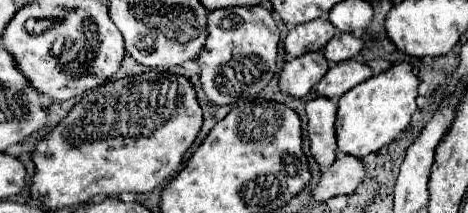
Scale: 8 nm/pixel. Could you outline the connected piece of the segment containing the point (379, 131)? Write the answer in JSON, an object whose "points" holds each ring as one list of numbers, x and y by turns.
{"points":[[397,61,389,69,373,75,361,85,353,87,345,93,337,103,337,145,339,151,365,157,371,151,379,151,397,139,401,131,405,131,411,123,411,115,417,111,417,95,419,95,419,77,413,73,409,61]]}

